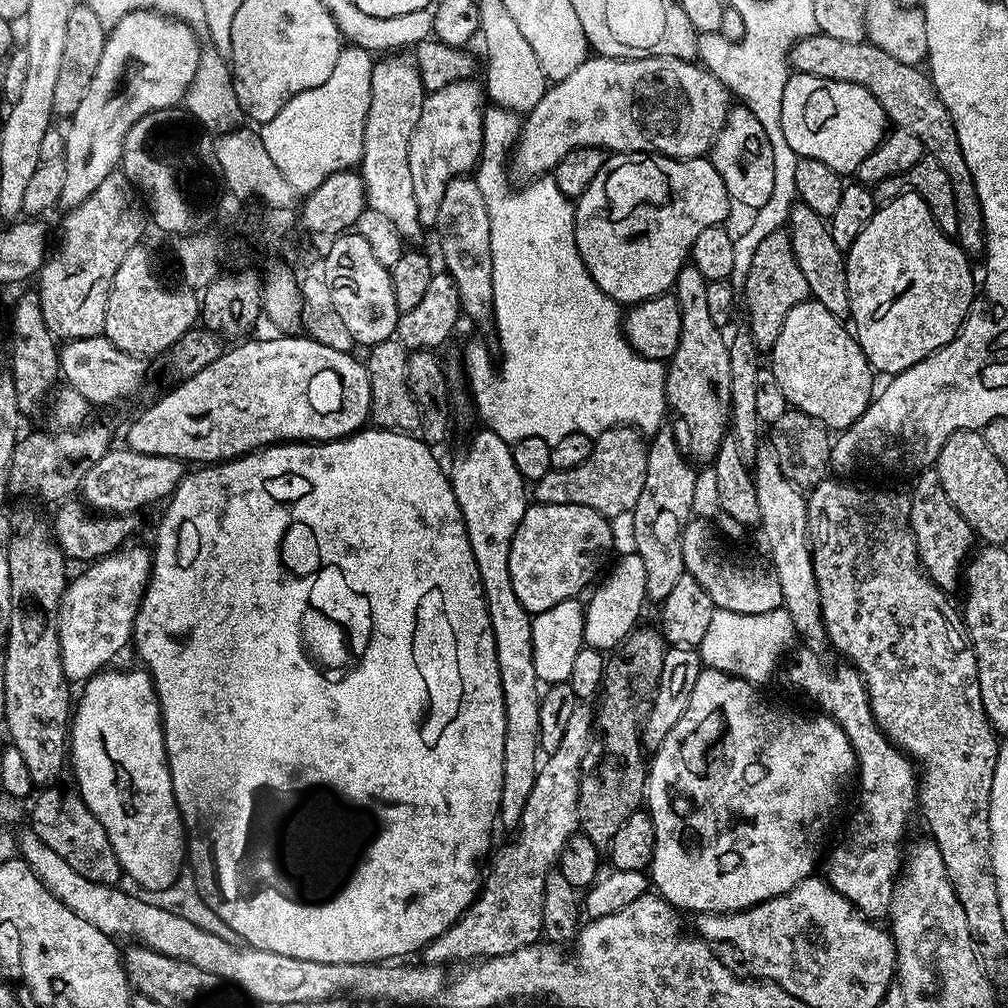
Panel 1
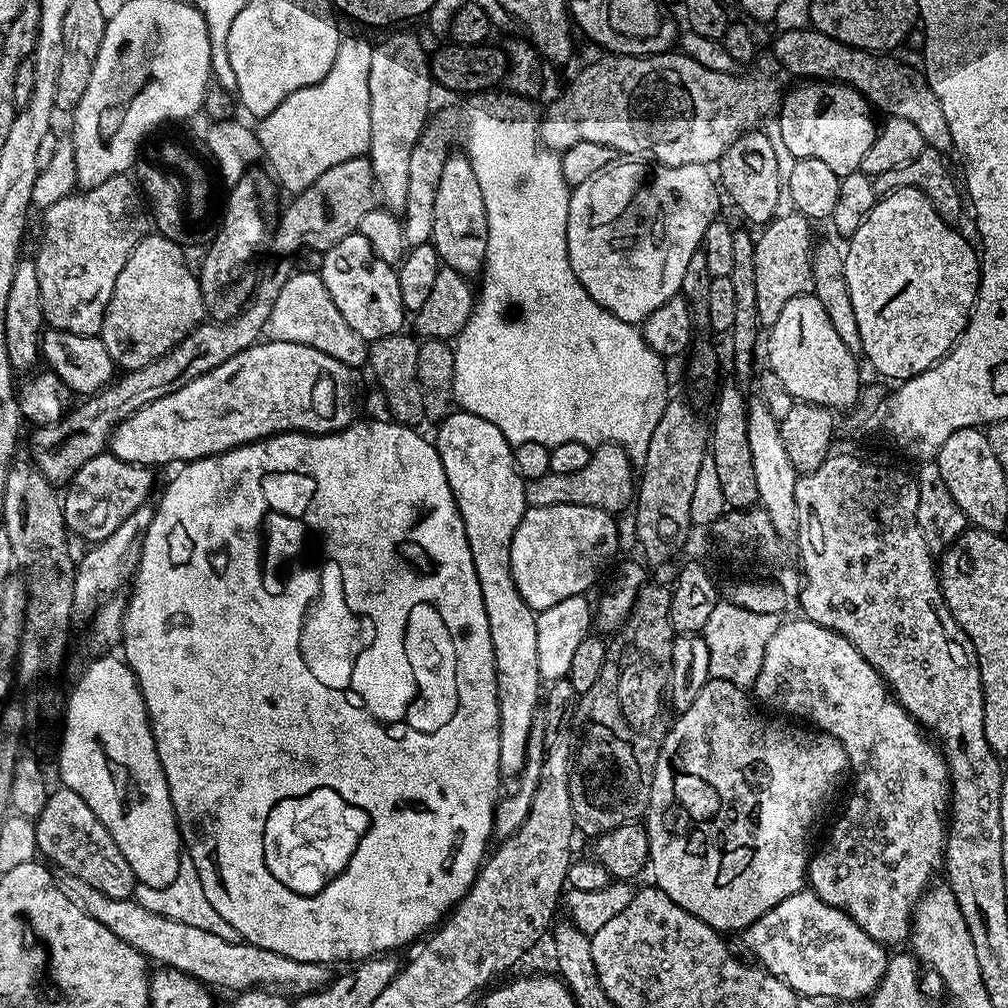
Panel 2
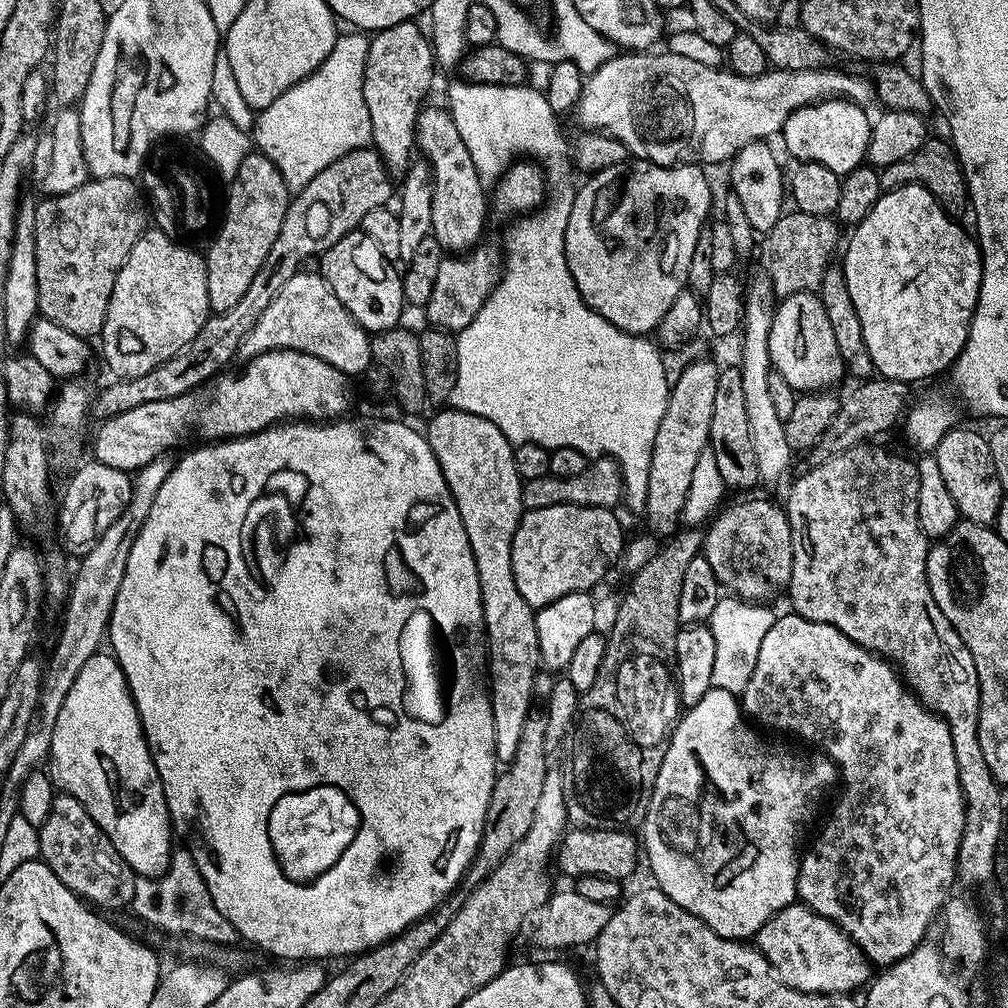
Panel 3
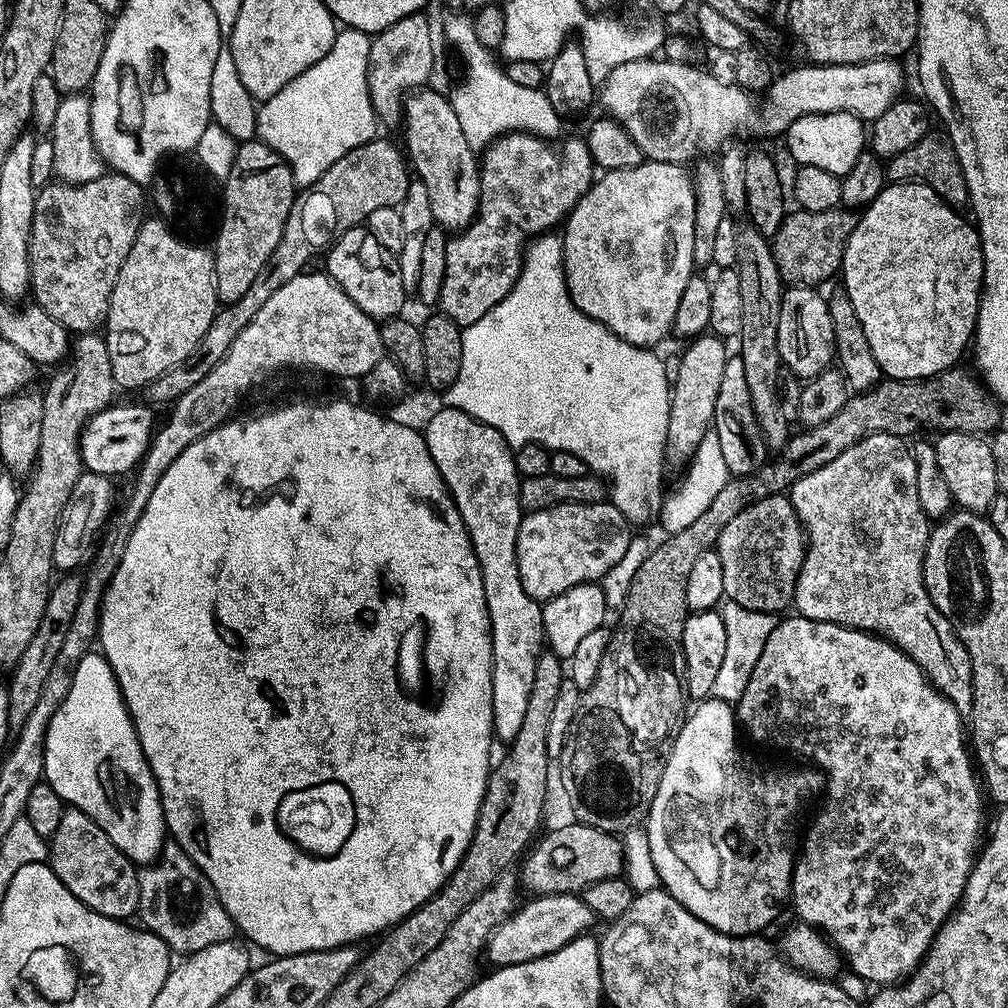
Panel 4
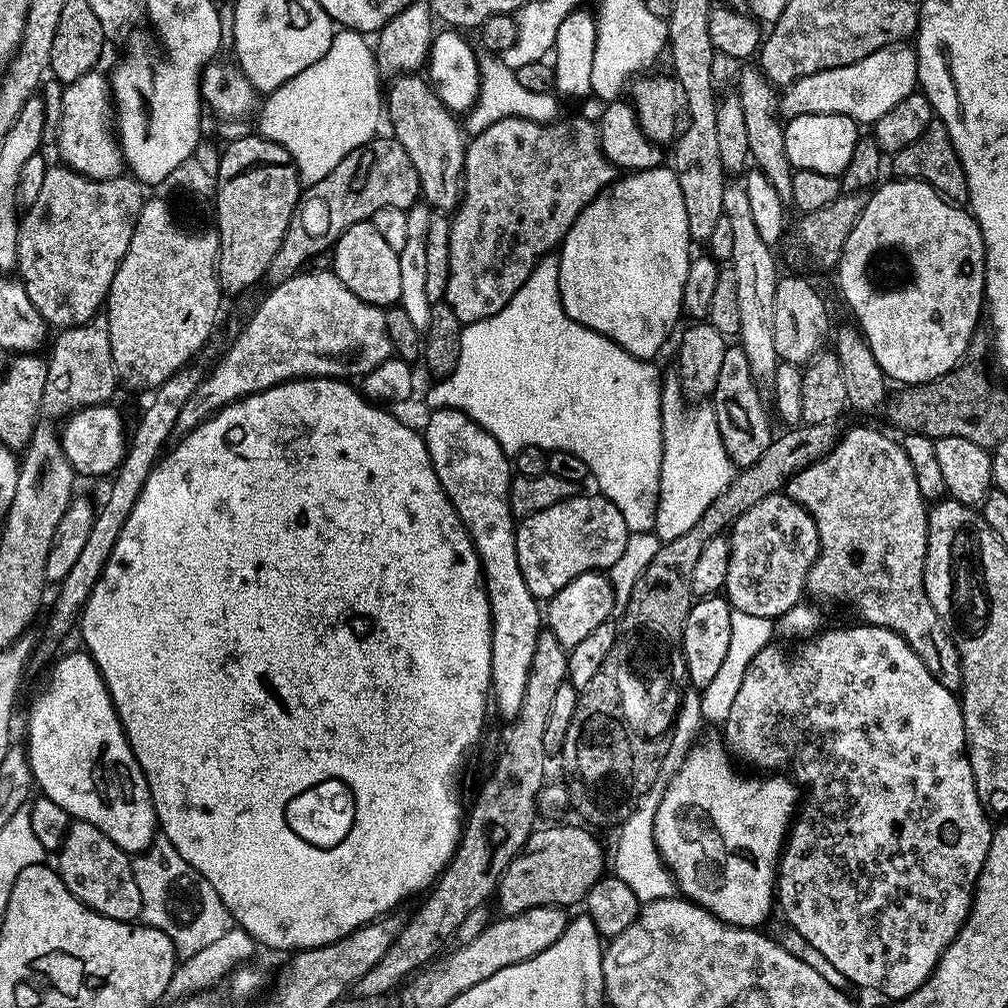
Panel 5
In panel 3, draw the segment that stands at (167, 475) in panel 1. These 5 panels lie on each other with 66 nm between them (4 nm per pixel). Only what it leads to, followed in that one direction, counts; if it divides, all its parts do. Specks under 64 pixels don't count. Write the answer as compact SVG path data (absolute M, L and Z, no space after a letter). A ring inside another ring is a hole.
M84 462L67 480L64 501L58 504L58 524L60 520L60 532L68 543L67 551L72 551L73 557L79 558L91 550L94 542L98 542L98 538L102 538L104 531L114 523L114 518L126 510L132 493L132 476L122 470L114 470L114 466Z

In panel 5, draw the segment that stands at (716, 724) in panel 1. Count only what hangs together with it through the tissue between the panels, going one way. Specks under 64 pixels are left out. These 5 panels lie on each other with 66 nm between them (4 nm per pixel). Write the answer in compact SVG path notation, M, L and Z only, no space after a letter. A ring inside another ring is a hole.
M719 739L704 740L694 743L689 753L686 754L685 761L676 773L667 781L668 789L660 792L660 801L654 814L652 823L652 833L656 848L660 851L660 857L664 860L664 865L672 873L675 887L681 897L687 898L699 908L705 908L710 914L714 914L723 924L732 924L736 928L759 929L760 923L774 912L774 901L776 899L776 869L780 867L780 853L784 851L788 833L794 823L794 817L798 812L798 805L802 800L802 792L795 780L784 774L764 774L761 780L756 776L743 776L740 772L732 769L734 765L733 757L727 747Z

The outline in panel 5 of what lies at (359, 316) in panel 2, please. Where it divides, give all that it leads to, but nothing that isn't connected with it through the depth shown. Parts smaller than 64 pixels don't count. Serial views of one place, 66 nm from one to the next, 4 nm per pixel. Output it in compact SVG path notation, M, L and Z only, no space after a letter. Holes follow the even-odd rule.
M363 220L347 228L336 240L331 256L331 271L336 273L336 277L342 282L342 286L346 286L346 290L350 290L350 294L358 294L362 302L373 304L375 308L387 310L399 305L402 294L398 271L400 253L390 250L371 220Z

